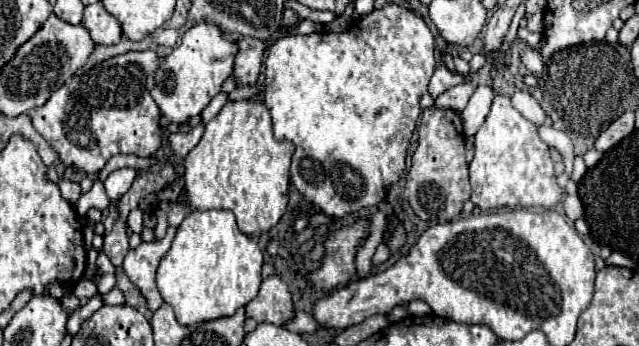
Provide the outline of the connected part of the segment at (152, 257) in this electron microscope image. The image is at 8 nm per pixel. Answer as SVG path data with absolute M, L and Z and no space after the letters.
M169 226L166 236L160 241L142 242L137 249L131 249L125 255L123 271L145 295L149 311L157 311L163 305L163 297L159 297L159 289L155 285L155 273L159 261L171 247L176 230L176 227Z

